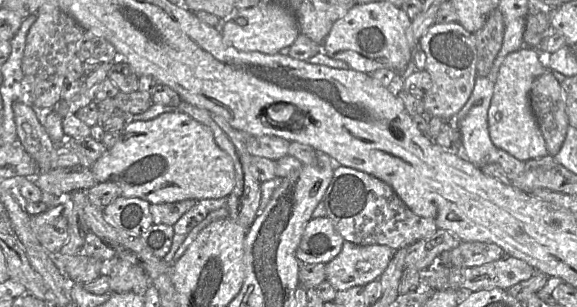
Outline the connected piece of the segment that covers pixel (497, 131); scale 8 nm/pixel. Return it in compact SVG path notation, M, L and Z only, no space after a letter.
M523 46L509 53L499 69L488 110L489 135L494 145L524 162L548 155L545 139L529 98L533 82L546 68L546 57L538 49Z

